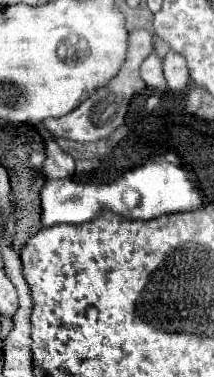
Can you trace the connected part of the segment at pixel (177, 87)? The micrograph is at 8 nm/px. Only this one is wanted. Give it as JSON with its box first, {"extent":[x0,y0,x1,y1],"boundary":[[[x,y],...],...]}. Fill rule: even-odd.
{"extent":[163,51,189,91],"boundary":[[[167,51],[165,59],[163,59],[163,73],[165,73],[167,87],[171,91],[183,91],[187,87],[187,83],[189,83],[187,61],[183,61],[181,53]]]}

